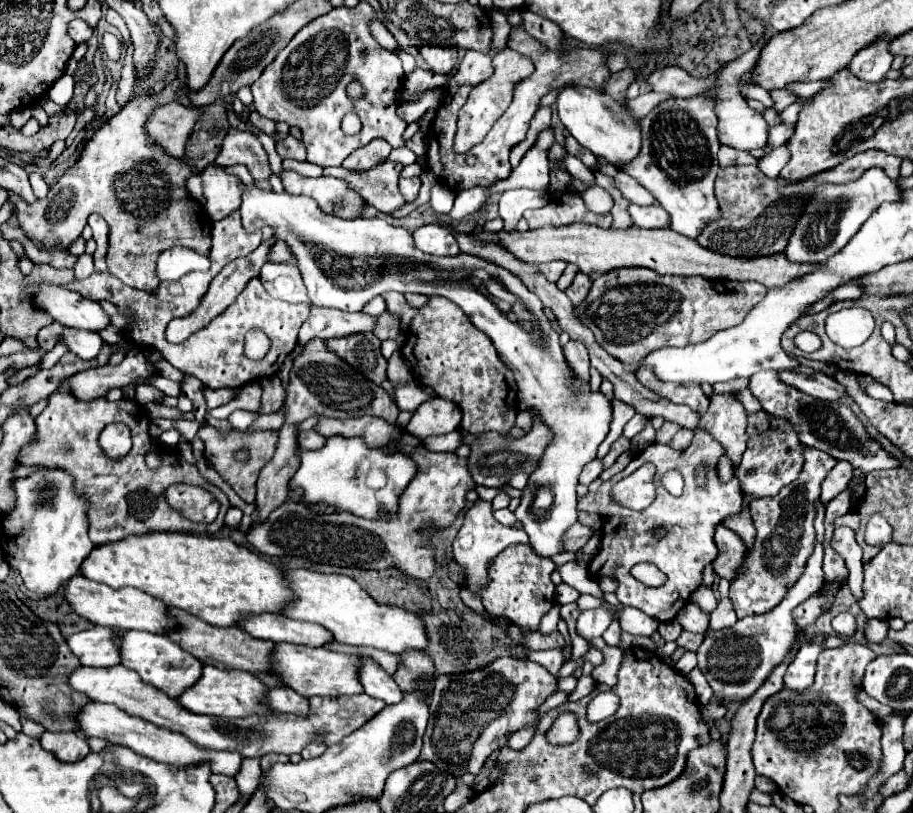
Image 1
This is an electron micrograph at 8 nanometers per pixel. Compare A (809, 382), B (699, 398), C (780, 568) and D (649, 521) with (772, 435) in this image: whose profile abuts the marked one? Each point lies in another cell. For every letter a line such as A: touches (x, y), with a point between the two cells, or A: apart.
A: apart
B: apart
C: touches (785, 484)
D: touches (740, 485)

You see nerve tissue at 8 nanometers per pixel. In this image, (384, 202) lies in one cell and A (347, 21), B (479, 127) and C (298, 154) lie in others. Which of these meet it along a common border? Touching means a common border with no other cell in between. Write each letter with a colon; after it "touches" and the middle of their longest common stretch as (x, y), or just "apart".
A: touches (332, 165)
B: apart
C: apart

